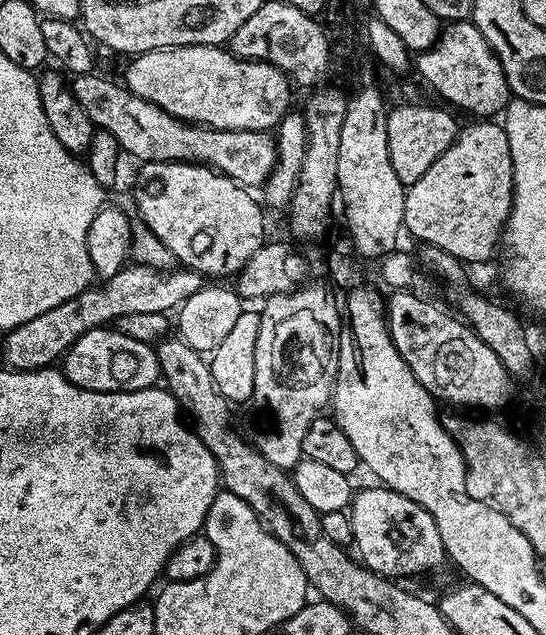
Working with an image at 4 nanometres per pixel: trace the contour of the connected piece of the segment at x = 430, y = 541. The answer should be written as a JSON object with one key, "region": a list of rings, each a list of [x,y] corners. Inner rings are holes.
{"region":[[[382,484],[367,486],[361,489],[351,499],[349,513],[353,524],[355,540],[354,549],[359,549],[358,557],[364,566],[367,566],[374,574],[381,574],[384,578],[403,580],[406,574],[423,574],[426,570],[435,570],[442,562],[445,562],[445,551],[441,532],[437,532],[437,520],[429,516],[421,504],[409,500],[404,494],[398,494],[395,490],[389,490]]]}

